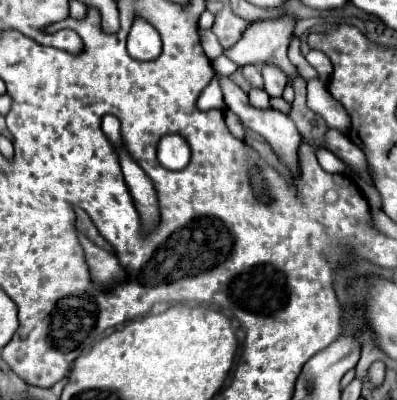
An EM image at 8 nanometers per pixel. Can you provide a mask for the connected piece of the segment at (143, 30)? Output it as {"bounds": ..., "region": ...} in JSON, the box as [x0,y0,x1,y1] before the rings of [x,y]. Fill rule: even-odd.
{"bounds":[128,17,162,61],"region":[[[136,17],[132,31],[128,35],[128,53],[138,61],[156,59],[162,51],[160,33],[142,17]]]}

